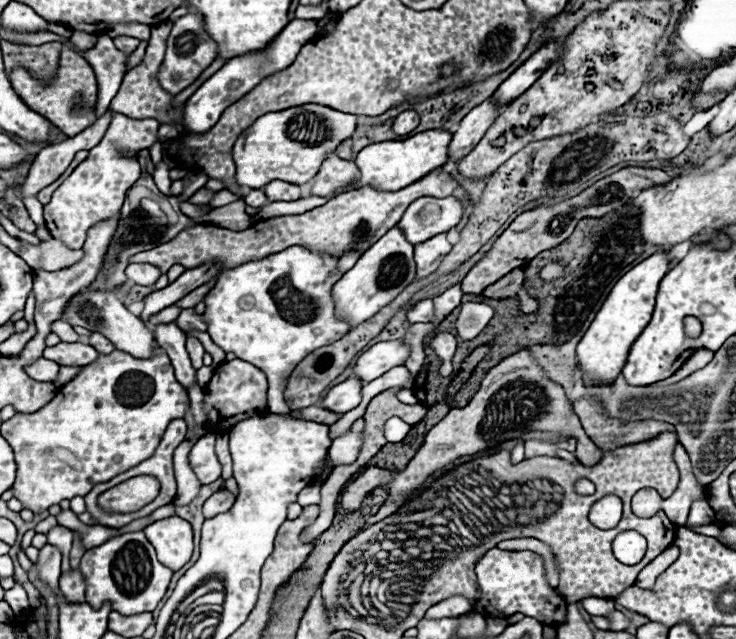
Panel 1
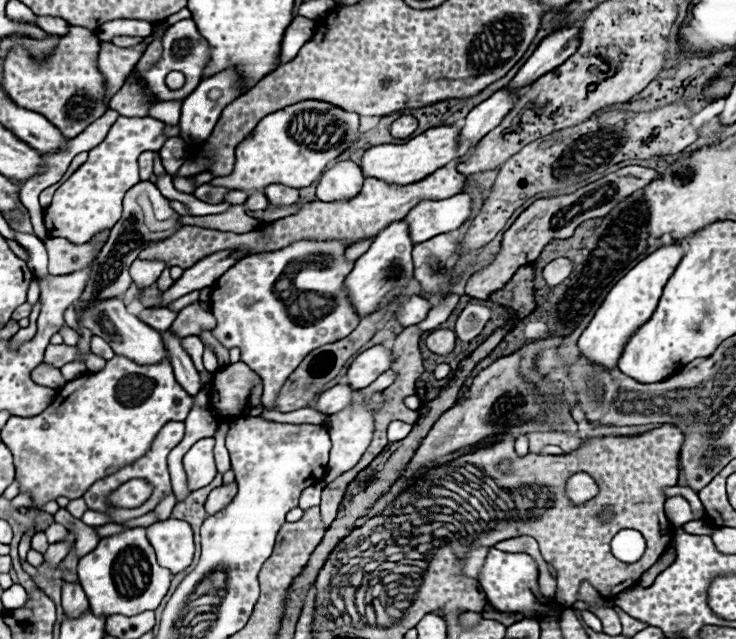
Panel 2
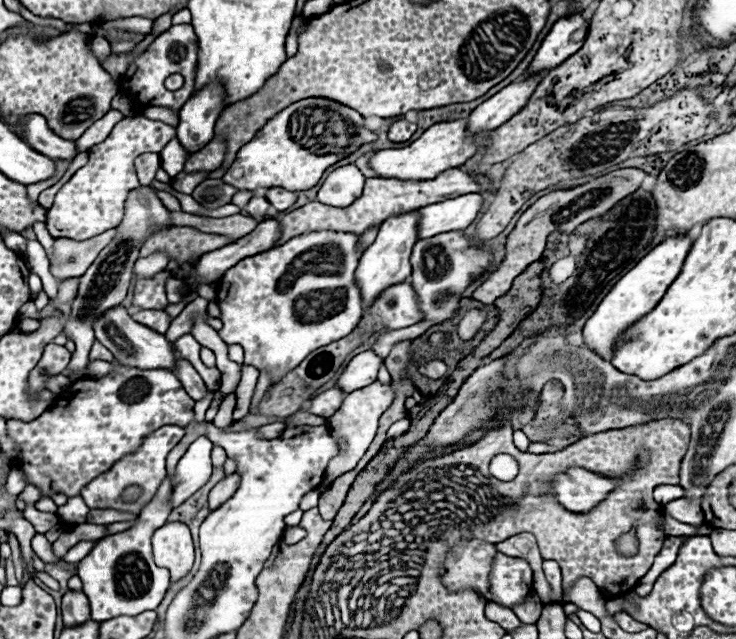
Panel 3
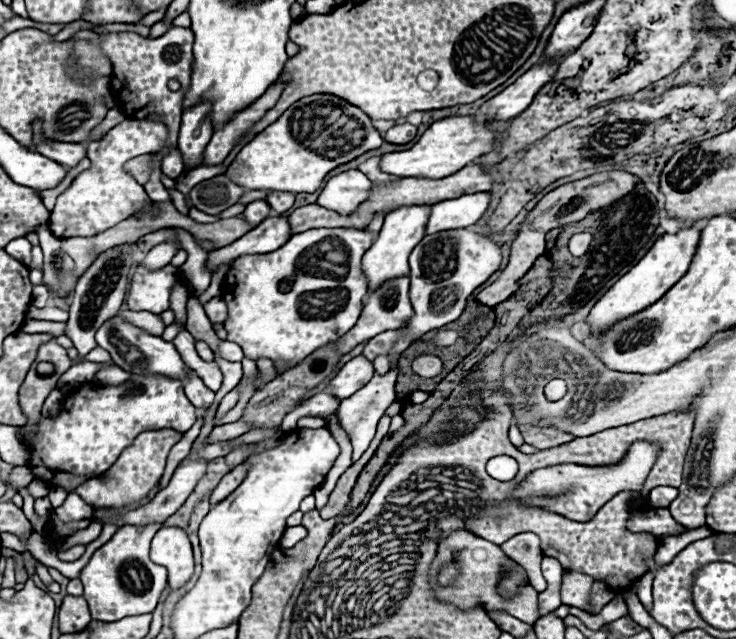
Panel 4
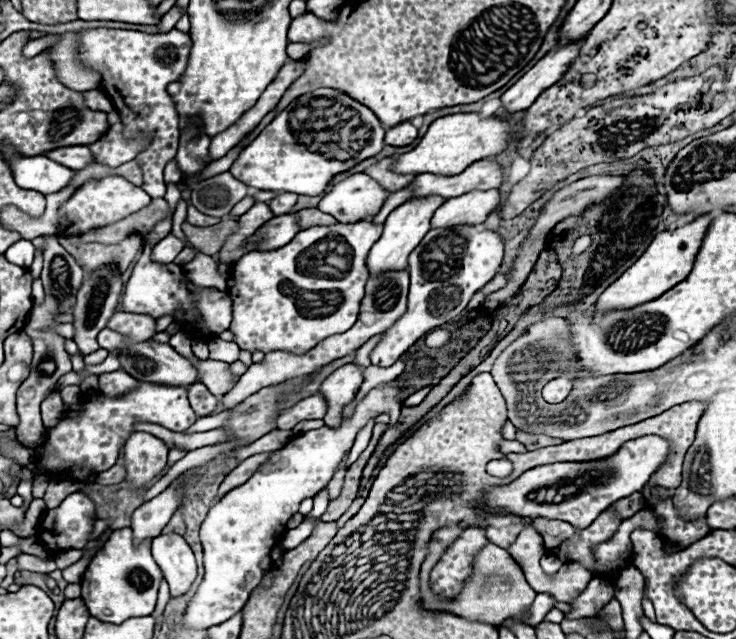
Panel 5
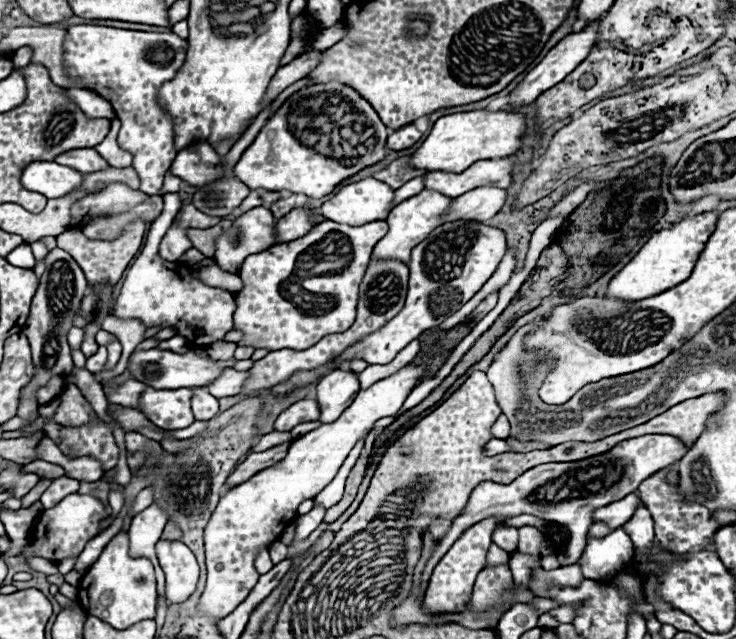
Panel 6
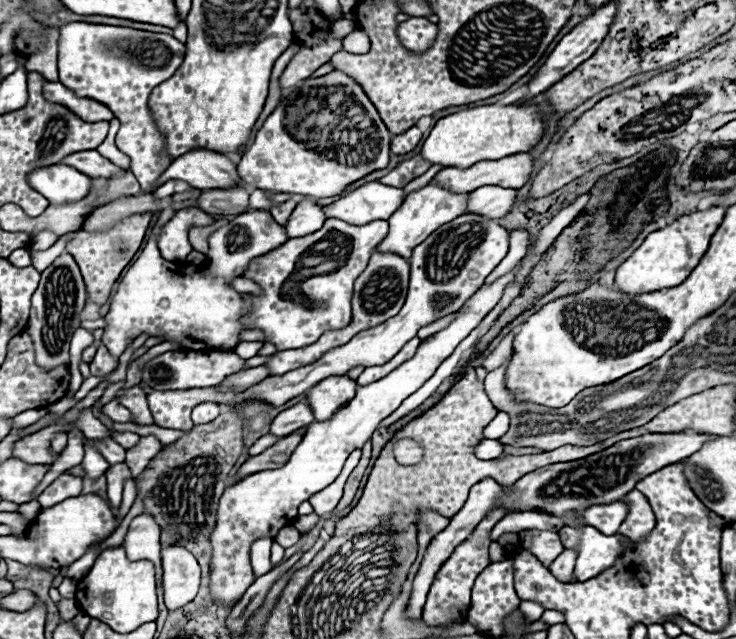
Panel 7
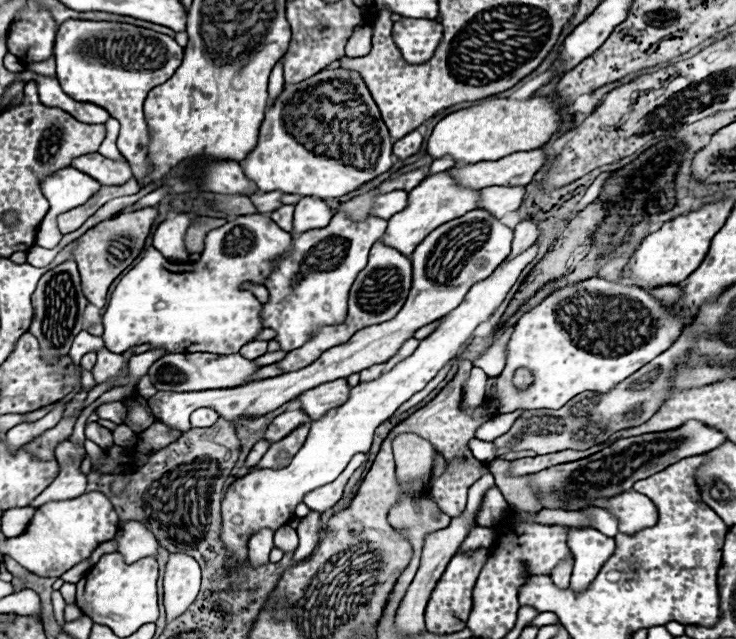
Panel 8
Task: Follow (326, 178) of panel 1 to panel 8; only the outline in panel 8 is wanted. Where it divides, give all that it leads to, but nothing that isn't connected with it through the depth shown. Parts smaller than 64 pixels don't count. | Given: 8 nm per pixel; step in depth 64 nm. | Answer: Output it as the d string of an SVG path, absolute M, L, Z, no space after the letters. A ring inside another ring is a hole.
M378 188L368 190L366 194L354 196L348 202L338 204L332 212L344 212L350 220L366 220L368 216L384 218L388 220L396 212L400 212L408 204L408 192L404 190L392 190L386 194L378 194Z

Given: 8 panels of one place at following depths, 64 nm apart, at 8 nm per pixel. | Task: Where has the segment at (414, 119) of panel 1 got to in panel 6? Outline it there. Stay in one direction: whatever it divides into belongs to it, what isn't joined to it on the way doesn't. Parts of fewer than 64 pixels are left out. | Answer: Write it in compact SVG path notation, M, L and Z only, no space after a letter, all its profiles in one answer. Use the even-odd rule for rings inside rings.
M406 124L406 126L398 128L398 130L394 130L394 132L388 136L386 144L388 144L388 148L392 148L392 150L404 150L404 148L414 146L414 144L420 140L420 136L422 136L422 134L416 130L414 124Z

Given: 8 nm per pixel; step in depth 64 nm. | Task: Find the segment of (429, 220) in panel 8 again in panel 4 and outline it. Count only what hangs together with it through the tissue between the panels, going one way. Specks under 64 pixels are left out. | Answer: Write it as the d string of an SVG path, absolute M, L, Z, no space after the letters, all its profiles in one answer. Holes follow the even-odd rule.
M406 206L406 208L398 208L390 214L386 214L384 226L382 226L376 242L366 250L366 254L362 258L362 272L368 280L368 292L374 292L388 280L410 274L408 256L410 256L412 248L424 238L426 212L430 212L430 206Z

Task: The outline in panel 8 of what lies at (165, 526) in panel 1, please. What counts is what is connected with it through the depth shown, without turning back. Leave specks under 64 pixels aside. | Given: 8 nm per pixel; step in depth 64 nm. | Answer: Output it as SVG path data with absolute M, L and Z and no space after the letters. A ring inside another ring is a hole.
M182 552L168 554L164 570L164 608L166 618L174 620L186 612L186 608L196 600L200 590L200 566L198 562Z

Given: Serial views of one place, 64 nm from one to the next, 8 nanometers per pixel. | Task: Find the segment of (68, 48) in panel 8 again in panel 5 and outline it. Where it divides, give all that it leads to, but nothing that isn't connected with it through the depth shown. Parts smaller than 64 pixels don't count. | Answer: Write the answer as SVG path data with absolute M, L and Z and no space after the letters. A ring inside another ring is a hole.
M90 28L80 30L80 60L86 66L102 72L102 88L114 102L116 112L122 116L126 124L126 136L134 136L138 132L150 134L152 144L146 152L138 154L138 162L144 170L144 184L152 198L164 198L166 184L162 178L162 170L168 160L176 156L178 150L178 112L174 98L166 92L166 86L174 80L180 80L188 66L190 56L190 34L180 30L170 30L166 34L144 34L136 30L108 30L108 28Z

